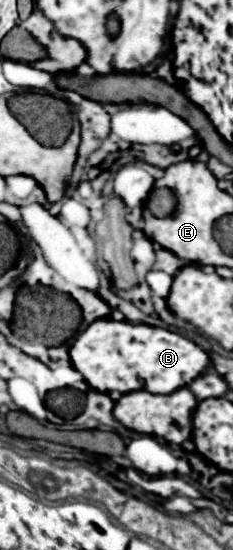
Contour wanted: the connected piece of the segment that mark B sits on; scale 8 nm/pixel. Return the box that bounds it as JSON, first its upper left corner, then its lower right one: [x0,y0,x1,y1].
[69,319,209,395]

